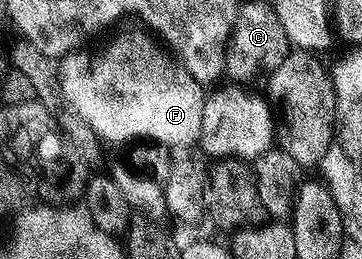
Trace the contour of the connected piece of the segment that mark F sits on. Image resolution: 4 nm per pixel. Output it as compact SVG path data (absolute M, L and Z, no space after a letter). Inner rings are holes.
M149 30L122 31L106 43L103 51L91 57L86 49L63 55L56 67L56 86L71 112L77 115L99 140L125 145L135 139L155 139L171 149L182 147L199 138L201 134L203 86L195 82L178 62L160 46L159 40Z

